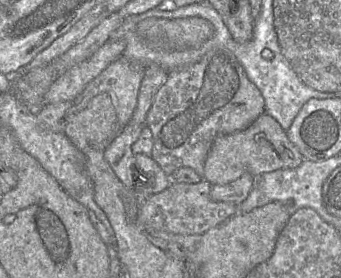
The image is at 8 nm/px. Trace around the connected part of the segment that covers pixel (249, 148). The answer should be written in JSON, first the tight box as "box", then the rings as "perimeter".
{"box":[203,112,304,185],"perimeter":[[[264,112],[248,128],[219,136],[213,141],[204,164],[203,179],[212,185],[224,185],[244,174],[255,176],[278,169],[295,168],[304,160],[278,121]]]}

